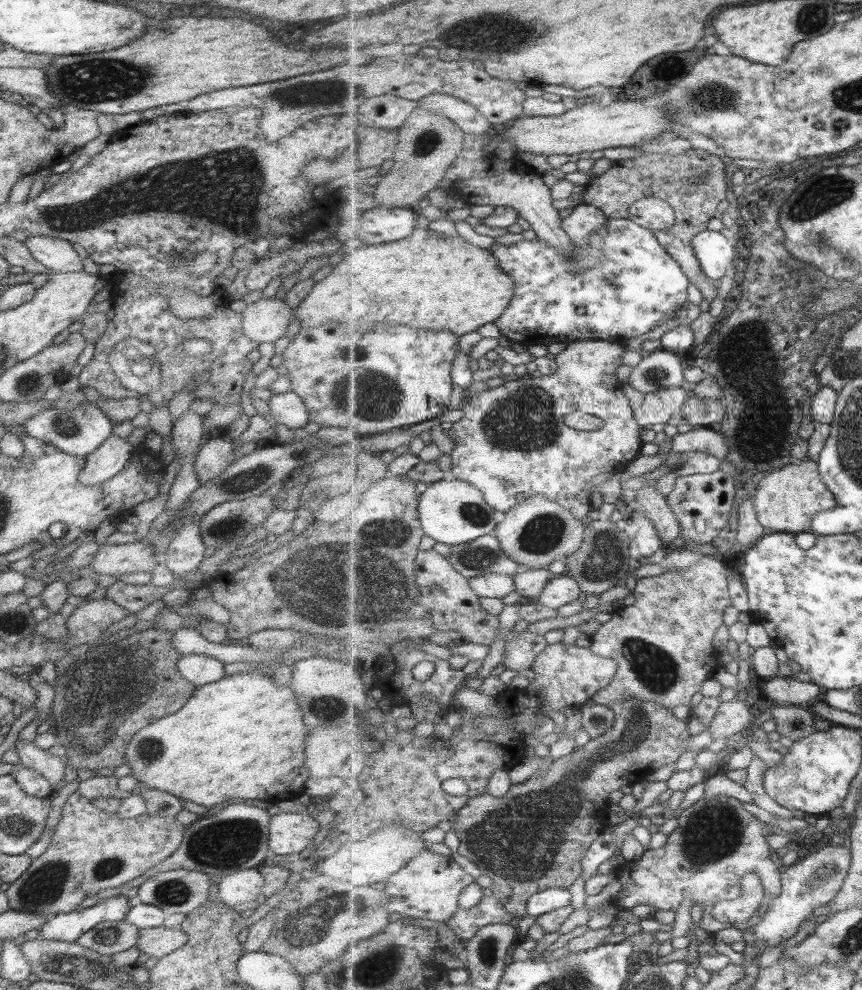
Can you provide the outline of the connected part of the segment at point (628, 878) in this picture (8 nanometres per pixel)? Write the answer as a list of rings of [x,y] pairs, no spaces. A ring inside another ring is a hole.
[[[720,794],[715,797],[703,797],[688,810],[677,816],[678,828],[669,836],[668,845],[664,848],[646,850],[643,857],[634,863],[631,872],[620,872],[620,880],[623,888],[617,896],[618,904],[624,909],[636,908],[647,904],[658,910],[676,911],[686,898],[693,903],[701,903],[704,906],[704,917],[700,922],[701,928],[715,934],[729,927],[725,922],[714,918],[714,908],[722,900],[736,900],[742,896],[743,878],[746,874],[758,873],[767,886],[767,900],[765,906],[754,917],[752,924],[758,926],[764,922],[764,917],[770,912],[771,904],[783,893],[784,868],[773,858],[772,849],[766,840],[766,836],[772,835],[768,826],[760,822],[752,812],[746,810],[746,806],[740,800]]]

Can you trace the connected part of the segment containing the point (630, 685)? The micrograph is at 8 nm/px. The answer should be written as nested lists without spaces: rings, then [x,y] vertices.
[[[707,555],[704,560],[682,572],[668,571],[640,580],[634,590],[637,601],[632,606],[614,611],[612,619],[592,636],[590,647],[596,654],[615,658],[620,663],[615,682],[592,700],[596,701],[597,705],[606,707],[620,703],[626,697],[654,702],[672,711],[678,706],[692,707],[694,696],[702,692],[704,684],[714,679],[721,668],[718,659],[721,653],[714,647],[714,638],[718,630],[726,625],[727,608],[733,605],[729,586],[730,573],[722,557]]]

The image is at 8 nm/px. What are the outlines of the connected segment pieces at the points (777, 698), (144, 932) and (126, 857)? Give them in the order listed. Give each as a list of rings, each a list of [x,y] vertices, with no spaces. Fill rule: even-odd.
[[[792,677],[770,679],[765,688],[767,700],[782,705],[808,707],[822,694],[822,688],[814,682],[802,682]]]
[[[165,926],[139,929],[136,948],[140,953],[164,958],[167,954],[182,948],[188,942],[188,935],[180,928],[169,929]]]
[[[78,791],[70,794],[67,798],[66,803],[62,807],[62,816],[60,816],[60,822],[56,828],[54,828],[54,834],[52,834],[52,840],[46,851],[44,851],[38,858],[32,860],[31,865],[26,869],[26,872],[10,883],[10,887],[6,890],[6,894],[8,895],[10,901],[10,910],[17,911],[28,911],[31,913],[40,914],[42,913],[46,920],[50,920],[52,917],[55,917],[58,913],[69,913],[73,910],[79,908],[79,904],[88,896],[94,896],[100,890],[104,890],[104,888],[114,888],[120,887],[125,882],[132,880],[134,878],[138,878],[141,874],[148,869],[155,868],[157,864],[160,864],[162,861],[165,861],[168,856],[180,846],[184,838],[185,831],[187,830],[175,817],[164,817],[164,816],[156,816],[156,815],[148,815],[147,813],[142,814],[134,819],[120,819],[118,814],[108,814],[105,811],[100,810],[95,804],[91,803],[89,798],[82,796]]]

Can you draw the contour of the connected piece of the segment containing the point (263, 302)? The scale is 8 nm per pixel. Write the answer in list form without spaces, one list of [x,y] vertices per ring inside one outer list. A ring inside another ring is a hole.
[[[283,295],[262,297],[248,304],[241,312],[243,316],[244,336],[252,342],[275,343],[287,335],[287,328],[294,317],[293,308]]]

